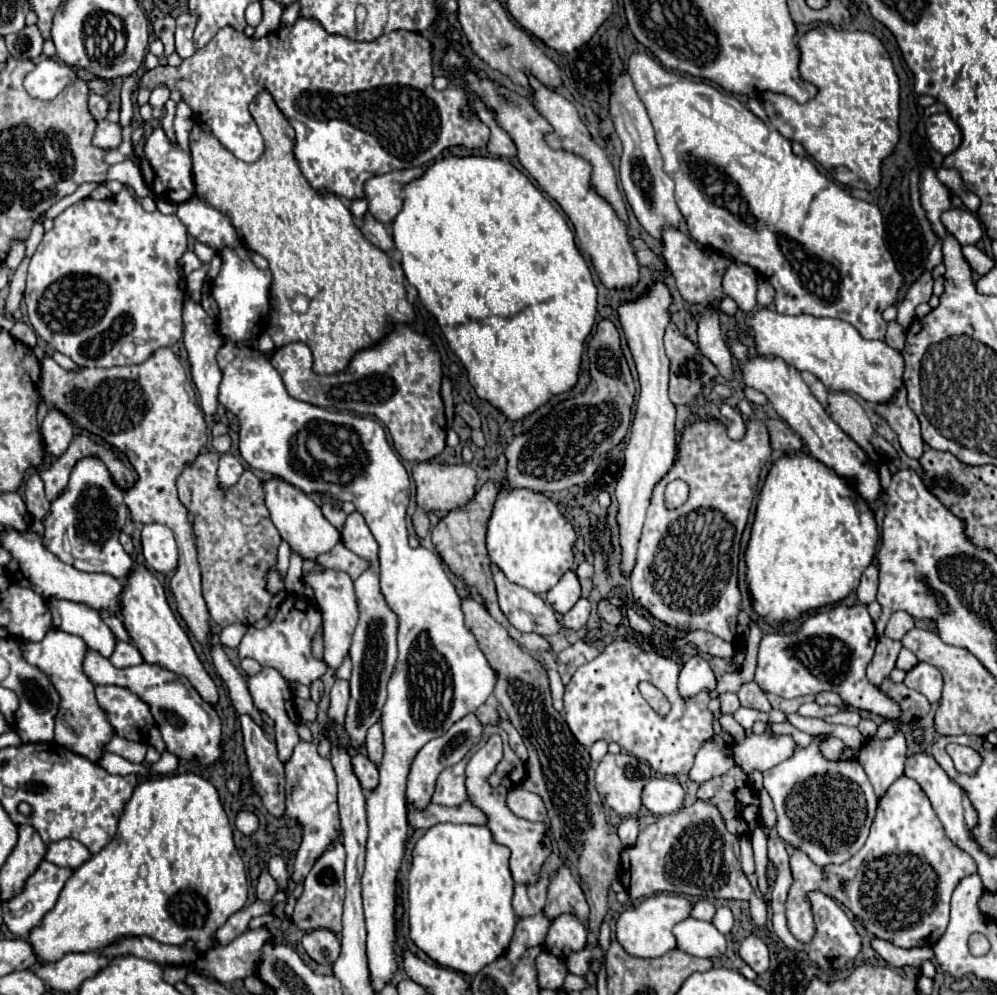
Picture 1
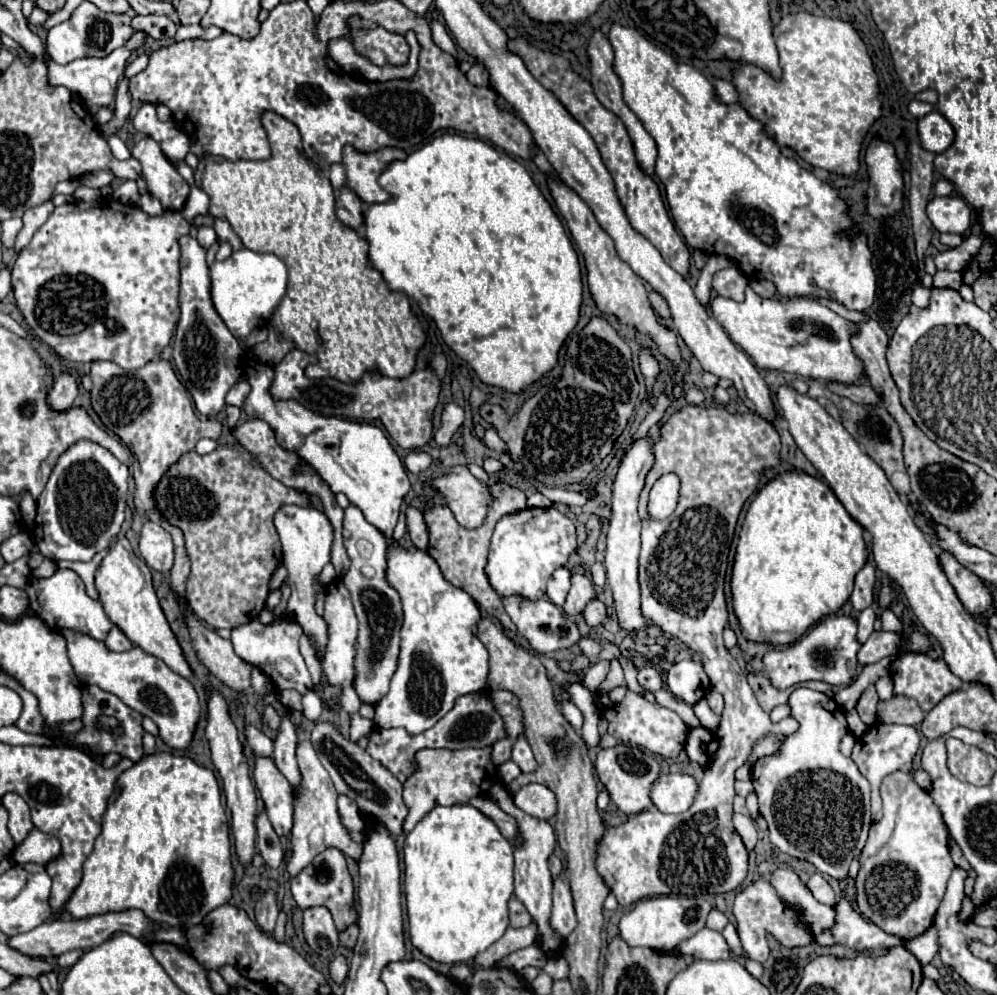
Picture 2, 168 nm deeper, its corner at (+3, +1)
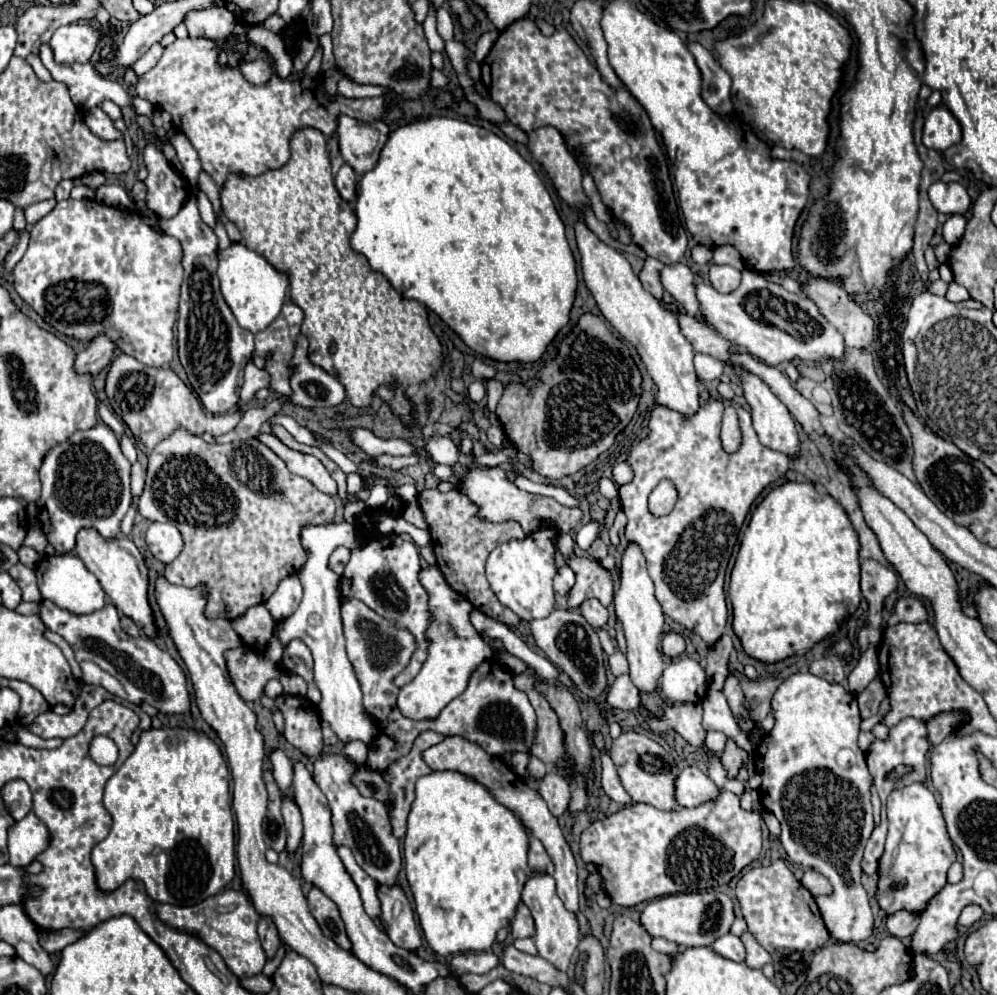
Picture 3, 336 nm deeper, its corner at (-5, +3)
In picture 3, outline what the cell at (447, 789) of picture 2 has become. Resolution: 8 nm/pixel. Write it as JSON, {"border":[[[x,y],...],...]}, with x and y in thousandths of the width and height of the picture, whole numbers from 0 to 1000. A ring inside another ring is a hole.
{"border":[[[427,734],[423,736],[413,754],[403,760],[401,764],[397,764],[397,768],[391,768],[383,780],[385,784],[389,784],[391,792],[393,792],[393,808],[387,808],[389,812],[389,820],[391,820],[391,828],[393,828],[393,838],[397,842],[405,842],[407,838],[407,822],[411,816],[411,808],[415,804],[415,788],[421,780],[427,780],[431,776],[431,772],[425,768],[423,764],[423,754],[431,752],[435,748],[439,748],[443,744],[443,738]]]}

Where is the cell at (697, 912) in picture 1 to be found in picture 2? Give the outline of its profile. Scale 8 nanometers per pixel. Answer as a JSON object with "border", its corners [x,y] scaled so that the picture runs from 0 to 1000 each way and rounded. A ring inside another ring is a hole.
{"border":[[[714,913],[714,915],[712,915],[712,919],[710,919],[710,927],[708,927],[708,931],[710,931],[710,933],[714,933],[714,935],[720,935],[720,937],[722,937],[728,929],[730,929],[728,921],[726,921],[722,915]]]}

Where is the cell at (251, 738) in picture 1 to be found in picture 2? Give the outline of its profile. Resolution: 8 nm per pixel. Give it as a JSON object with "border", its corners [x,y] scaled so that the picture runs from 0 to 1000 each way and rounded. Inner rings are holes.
{"border":[[[269,760],[255,762],[255,786],[279,840],[293,834],[293,790]]]}

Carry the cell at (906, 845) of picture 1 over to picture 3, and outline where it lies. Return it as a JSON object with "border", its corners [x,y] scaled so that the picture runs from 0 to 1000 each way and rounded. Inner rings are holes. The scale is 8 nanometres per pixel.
{"border":[[[913,788],[891,800],[891,842],[883,864],[881,909],[889,919],[901,915],[925,917],[931,905],[949,888],[949,876],[959,864],[957,850],[949,836],[947,820],[937,798],[927,788]]]}

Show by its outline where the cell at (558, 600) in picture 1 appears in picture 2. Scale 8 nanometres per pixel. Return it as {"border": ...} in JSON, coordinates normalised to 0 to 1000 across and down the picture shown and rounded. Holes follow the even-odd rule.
{"border":[[[560,571],[554,577],[554,583],[550,585],[550,595],[548,597],[562,611],[568,605],[570,593],[572,593],[572,575],[568,571]]]}

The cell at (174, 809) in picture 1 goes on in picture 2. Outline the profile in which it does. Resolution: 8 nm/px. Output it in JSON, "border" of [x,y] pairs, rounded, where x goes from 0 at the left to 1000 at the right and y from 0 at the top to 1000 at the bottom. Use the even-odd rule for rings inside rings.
{"border":[[[164,756],[162,758],[152,758],[152,760],[144,758],[140,766],[136,766],[130,774],[120,778],[116,794],[120,794],[120,796],[114,798],[114,802],[110,800],[110,804],[108,804],[108,814],[102,822],[102,838],[96,842],[94,854],[84,866],[82,884],[74,892],[70,903],[66,905],[64,917],[70,923],[92,923],[96,919],[108,919],[112,915],[120,917],[120,915],[136,913],[136,915],[144,915],[144,919],[148,919],[148,923],[152,923],[152,927],[160,927],[162,931],[171,931],[171,933],[181,933],[181,931],[195,931],[197,927],[205,927],[205,919],[209,919],[209,915],[217,915],[217,913],[229,909],[231,903],[233,903],[233,886],[235,886],[233,854],[231,854],[231,832],[229,832],[227,814],[223,811],[221,792],[219,792],[219,786],[215,782],[215,778],[211,774],[199,770],[191,762],[185,762],[185,760],[173,760],[173,758],[164,758]]]}

